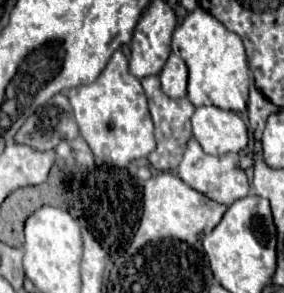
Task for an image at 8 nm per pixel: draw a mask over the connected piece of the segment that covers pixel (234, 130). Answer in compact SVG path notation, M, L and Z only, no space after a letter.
M201 106L195 110L191 124L195 140L209 154L241 152L249 144L247 126L235 112L217 106Z

